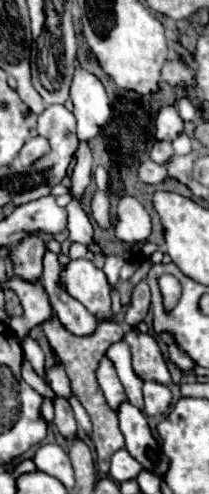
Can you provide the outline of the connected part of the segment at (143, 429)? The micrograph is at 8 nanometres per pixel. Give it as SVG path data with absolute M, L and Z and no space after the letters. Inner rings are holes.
M124 402L118 410L118 418L120 430L126 438L126 450L144 466L144 470L164 478L168 470L168 458L162 454L158 440L152 436L146 416L130 402Z

